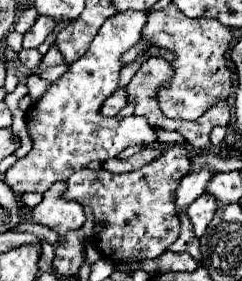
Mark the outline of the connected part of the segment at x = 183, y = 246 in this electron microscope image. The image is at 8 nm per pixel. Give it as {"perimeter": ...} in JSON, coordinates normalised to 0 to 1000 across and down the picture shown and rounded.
{"perimeter":[[[752,751],[752,822],[744,822],[744,843],[694,879],[702,893],[727,893],[727,900],[785,900],[818,943],[835,943],[835,907],[826,907],[826,865],[818,865],[818,843],[802,836],[802,808],[785,808],[785,779],[777,779],[777,751]]]}

